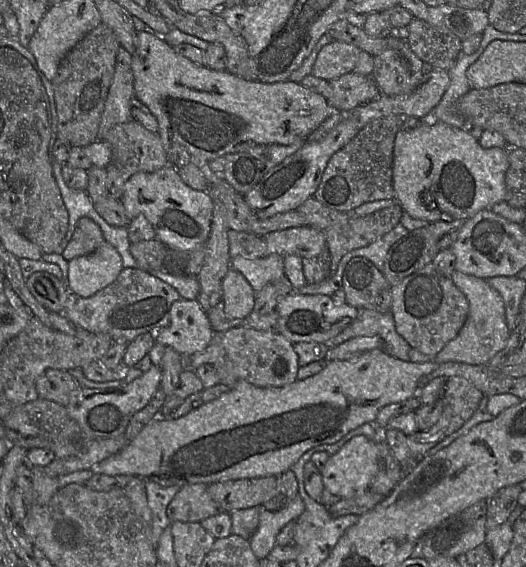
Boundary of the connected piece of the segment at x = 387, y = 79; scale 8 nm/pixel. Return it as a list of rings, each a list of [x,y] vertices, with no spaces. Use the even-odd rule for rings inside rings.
[[[393,34],[388,37],[386,49],[374,56],[372,79],[380,95],[404,95],[411,93],[420,83],[427,65],[415,55],[406,40]]]

